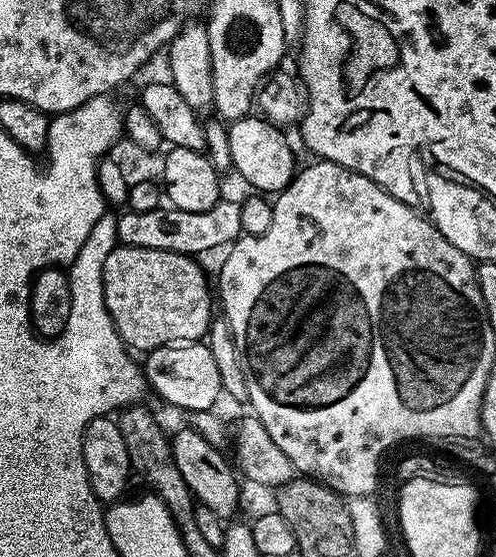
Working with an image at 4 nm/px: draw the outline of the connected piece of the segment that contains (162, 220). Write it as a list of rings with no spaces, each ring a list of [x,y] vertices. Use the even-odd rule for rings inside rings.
[[[221,199],[210,210],[202,213],[191,213],[173,207],[159,207],[154,210],[125,210],[119,214],[117,221],[117,237],[121,246],[162,249],[182,253],[183,255],[199,256],[198,253],[214,246],[226,247],[234,243],[242,233],[240,203]]]

